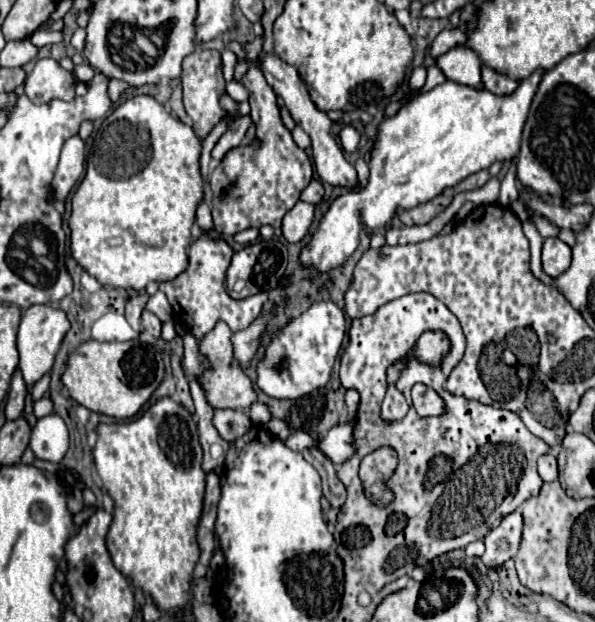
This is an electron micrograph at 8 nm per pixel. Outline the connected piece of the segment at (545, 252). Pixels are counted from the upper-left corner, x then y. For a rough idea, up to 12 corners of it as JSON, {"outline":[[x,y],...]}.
{"outline":[[544,239],[542,271],[558,277],[570,267],[570,247]]}

